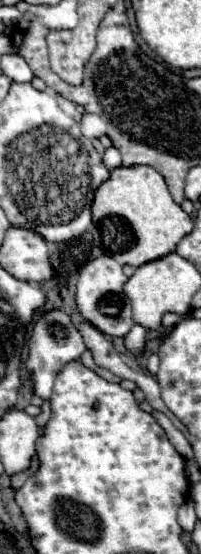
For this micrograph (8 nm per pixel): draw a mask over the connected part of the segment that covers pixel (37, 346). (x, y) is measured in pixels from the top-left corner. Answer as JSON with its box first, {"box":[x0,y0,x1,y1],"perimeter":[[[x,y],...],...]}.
{"box":[25,309,85,401],"perimeter":[[[61,309],[37,313],[33,319],[33,331],[31,331],[31,339],[29,339],[29,359],[25,363],[29,377],[33,381],[35,395],[39,395],[43,401],[49,401],[53,381],[55,381],[57,373],[61,371],[61,367],[79,359],[79,355],[83,351],[85,351],[83,337],[67,313],[63,313]]]}

